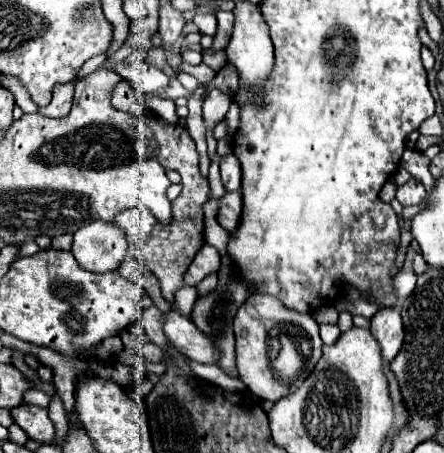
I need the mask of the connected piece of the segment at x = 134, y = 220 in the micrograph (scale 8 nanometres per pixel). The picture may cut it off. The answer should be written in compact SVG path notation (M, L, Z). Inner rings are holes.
M137 206L137 208L119 212L113 218L113 224L125 232L127 242L129 242L129 256L133 256L139 242L149 238L153 226L157 224L157 218L153 218L153 214L145 206Z

